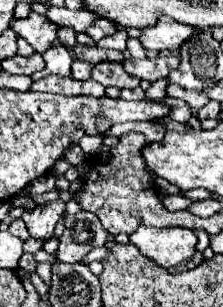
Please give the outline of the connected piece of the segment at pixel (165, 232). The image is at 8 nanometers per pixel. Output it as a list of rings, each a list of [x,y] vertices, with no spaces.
[[[140,226],[130,234],[130,242],[140,248],[140,252],[152,258],[162,268],[174,268],[180,262],[192,258],[196,250],[196,236],[190,228],[170,226],[170,228],[150,228]]]

